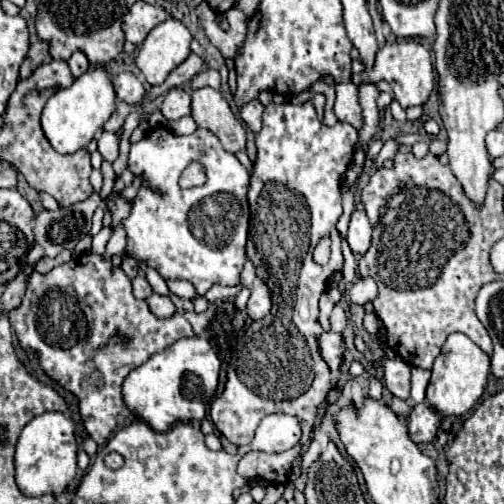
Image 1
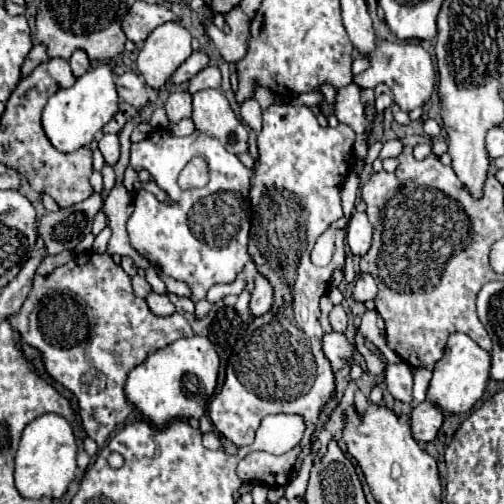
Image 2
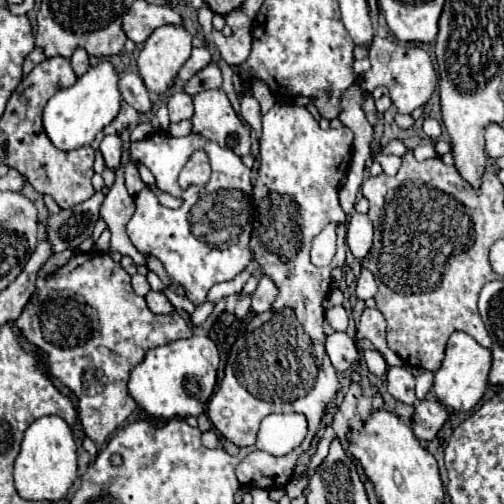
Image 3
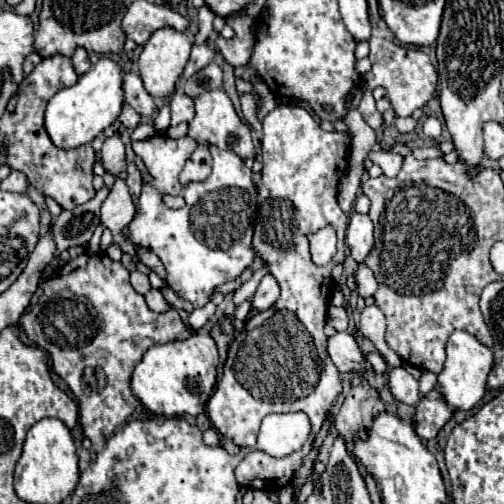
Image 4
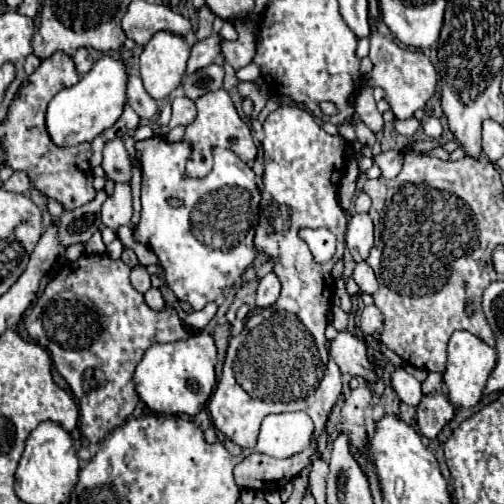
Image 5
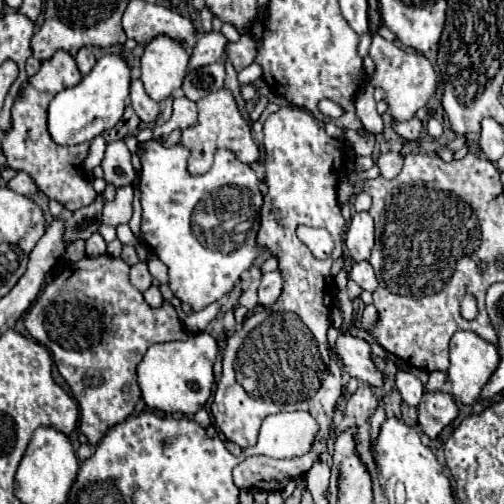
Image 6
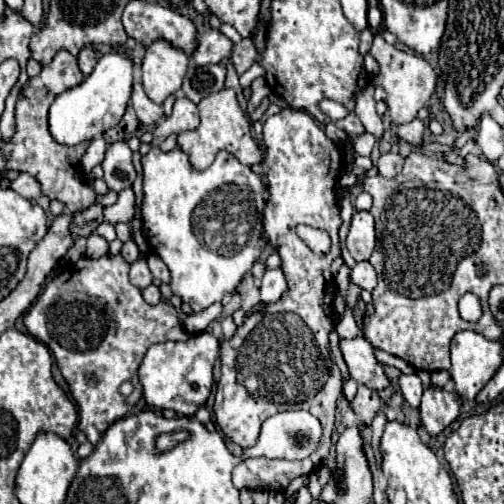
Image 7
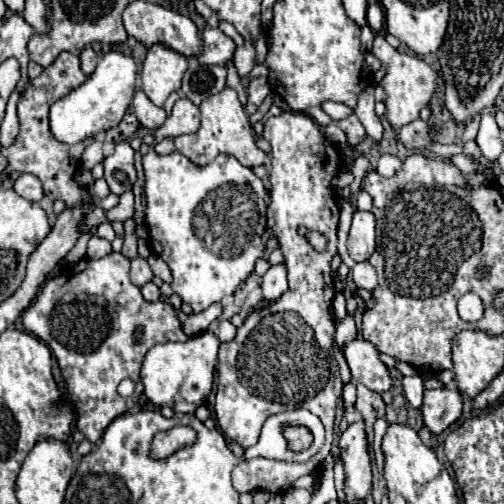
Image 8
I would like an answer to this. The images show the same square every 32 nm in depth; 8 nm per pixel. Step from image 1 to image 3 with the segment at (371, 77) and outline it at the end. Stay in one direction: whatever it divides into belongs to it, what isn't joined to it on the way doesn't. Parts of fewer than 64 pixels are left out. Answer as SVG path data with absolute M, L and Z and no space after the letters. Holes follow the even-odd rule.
M374 38L370 48L372 68L360 76L358 84L370 92L370 88L386 86L392 98L392 104L400 114L412 114L412 110L424 106L430 100L437 84L438 74L430 60L430 56L412 44L398 44L386 38Z

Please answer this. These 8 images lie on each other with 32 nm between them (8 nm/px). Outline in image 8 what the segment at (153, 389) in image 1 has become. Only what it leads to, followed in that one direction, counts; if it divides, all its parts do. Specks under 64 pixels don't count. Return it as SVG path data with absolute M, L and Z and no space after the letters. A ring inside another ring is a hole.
M212 332L192 336L186 342L156 344L146 354L140 372L144 394L148 396L148 400L156 406L170 406L174 412L180 414L194 412L212 390L218 348L220 340Z

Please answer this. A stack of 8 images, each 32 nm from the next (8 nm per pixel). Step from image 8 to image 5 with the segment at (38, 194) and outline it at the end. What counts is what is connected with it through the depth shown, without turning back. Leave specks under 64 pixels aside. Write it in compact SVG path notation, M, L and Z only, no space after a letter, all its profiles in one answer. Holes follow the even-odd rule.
M14 172L14 176L4 182L4 188L10 190L10 192L18 192L18 194L28 194L30 188L32 188L32 182L28 180L26 172Z

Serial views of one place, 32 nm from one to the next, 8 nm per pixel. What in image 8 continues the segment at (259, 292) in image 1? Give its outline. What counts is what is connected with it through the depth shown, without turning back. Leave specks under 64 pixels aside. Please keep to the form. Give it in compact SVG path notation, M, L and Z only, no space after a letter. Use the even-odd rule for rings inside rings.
M284 262L270 266L270 270L262 276L262 290L264 300L278 300L288 290L288 274L284 268Z

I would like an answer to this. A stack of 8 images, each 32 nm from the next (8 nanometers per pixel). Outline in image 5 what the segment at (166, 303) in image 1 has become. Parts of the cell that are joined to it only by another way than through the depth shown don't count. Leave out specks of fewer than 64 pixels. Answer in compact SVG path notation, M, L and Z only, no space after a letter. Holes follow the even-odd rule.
M150 288L148 290L148 306L152 310L162 310L166 306L166 302L164 302L164 298L162 298L162 294L160 294L158 288Z

